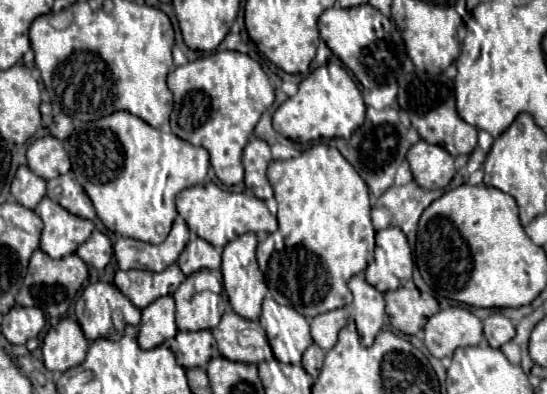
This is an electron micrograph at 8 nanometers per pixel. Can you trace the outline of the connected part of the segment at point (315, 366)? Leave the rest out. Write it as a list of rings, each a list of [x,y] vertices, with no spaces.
[[[312,344],[312,346],[304,352],[304,356],[302,356],[302,366],[304,366],[304,370],[306,370],[312,378],[318,376],[320,368],[322,368],[322,362],[324,362],[324,354],[326,354],[326,352],[324,352],[320,346],[316,346],[316,344]]]

